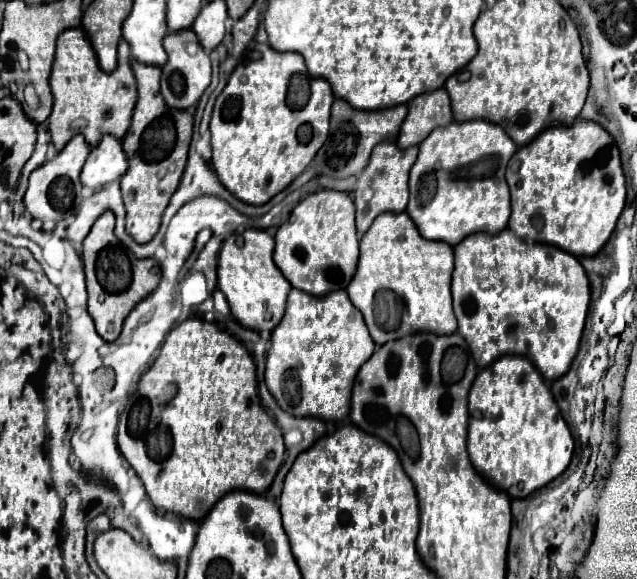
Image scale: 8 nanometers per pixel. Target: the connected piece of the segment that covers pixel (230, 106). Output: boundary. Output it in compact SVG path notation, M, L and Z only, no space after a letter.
M259 44L257 50L261 52L259 60L253 60L245 66L237 66L235 72L231 74L227 86L223 88L223 92L219 94L215 102L213 118L209 124L211 148L213 148L211 164L213 164L213 170L217 172L217 178L229 192L233 192L233 196L253 206L261 206L269 202L273 196L283 192L309 166L317 150L327 140L329 112L335 100L329 82L323 78L311 78L311 94L299 94L305 98L287 96L291 86L291 76L307 74L303 56L297 52L277 52L269 44Z

